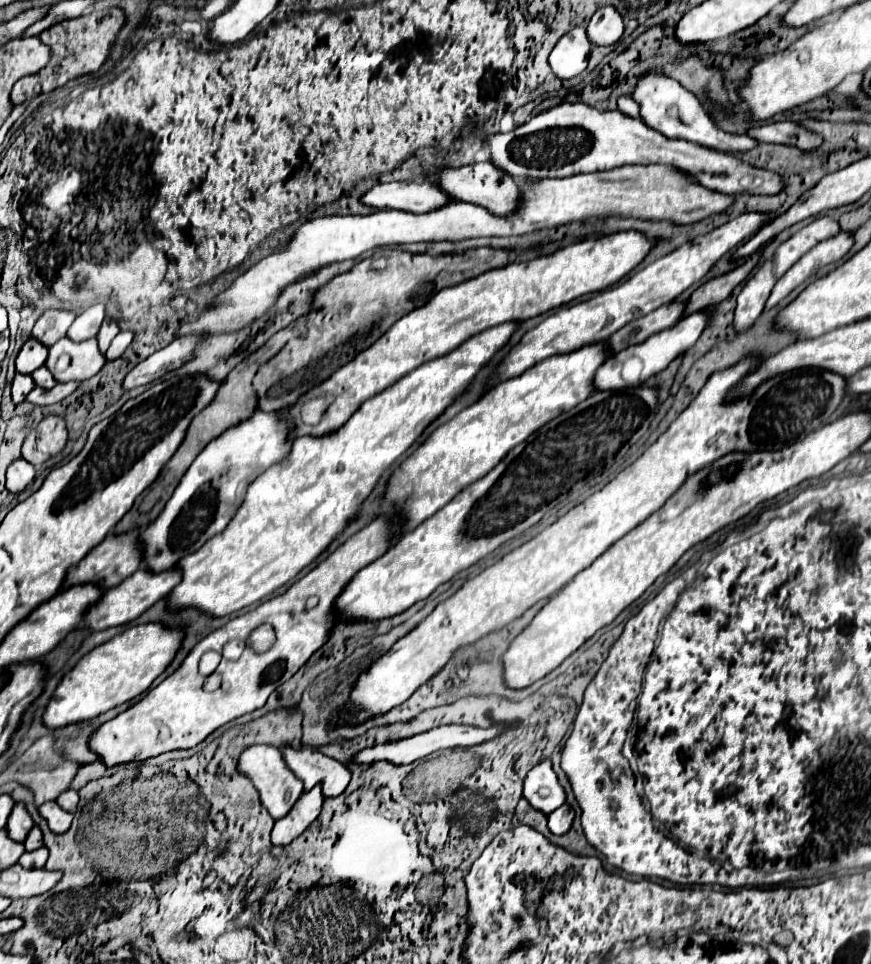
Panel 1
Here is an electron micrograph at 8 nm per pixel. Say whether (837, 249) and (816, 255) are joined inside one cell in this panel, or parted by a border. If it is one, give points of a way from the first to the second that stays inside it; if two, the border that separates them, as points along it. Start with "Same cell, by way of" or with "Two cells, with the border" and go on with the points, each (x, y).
Same cell, by way of (827, 247)

